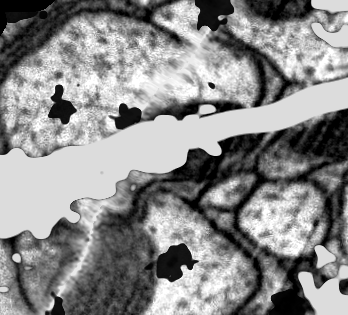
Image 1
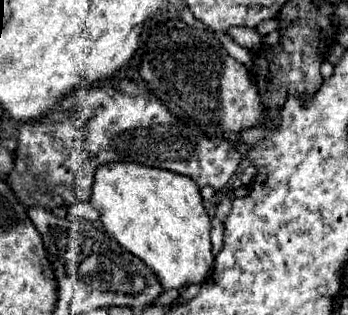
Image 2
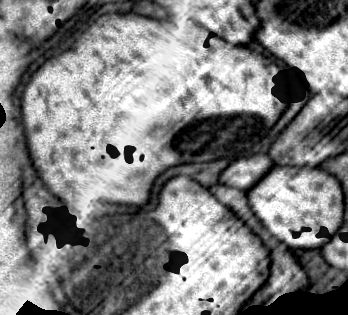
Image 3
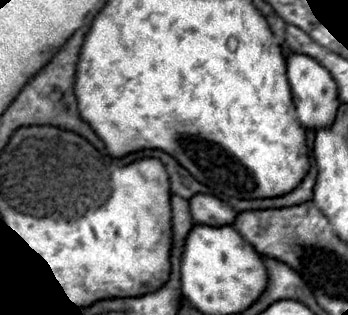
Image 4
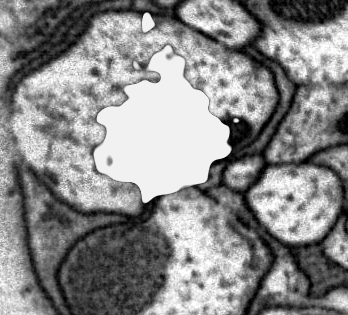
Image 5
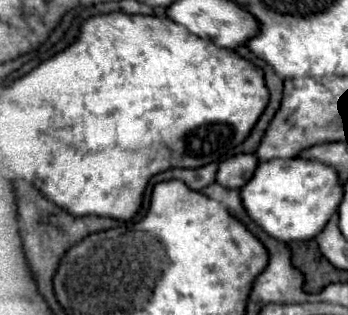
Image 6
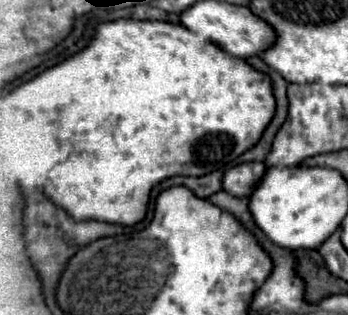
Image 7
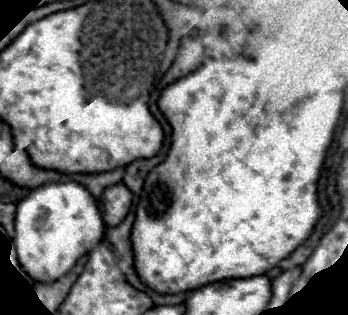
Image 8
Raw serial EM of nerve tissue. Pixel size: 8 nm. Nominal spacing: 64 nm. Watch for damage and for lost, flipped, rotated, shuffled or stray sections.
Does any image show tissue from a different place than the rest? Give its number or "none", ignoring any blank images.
2

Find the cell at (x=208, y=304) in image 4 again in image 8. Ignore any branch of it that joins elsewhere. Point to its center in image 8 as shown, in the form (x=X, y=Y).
(x=56, y=224)

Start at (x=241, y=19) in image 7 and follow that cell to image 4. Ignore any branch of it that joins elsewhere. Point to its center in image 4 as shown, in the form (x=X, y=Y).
(x=313, y=89)

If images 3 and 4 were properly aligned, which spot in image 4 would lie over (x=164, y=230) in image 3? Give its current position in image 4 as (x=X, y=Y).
(x=106, y=184)

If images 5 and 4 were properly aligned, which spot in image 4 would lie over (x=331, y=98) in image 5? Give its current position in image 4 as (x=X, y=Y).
(x=329, y=234)

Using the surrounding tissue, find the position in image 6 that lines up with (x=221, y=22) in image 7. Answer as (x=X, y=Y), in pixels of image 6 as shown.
(x=215, y=13)

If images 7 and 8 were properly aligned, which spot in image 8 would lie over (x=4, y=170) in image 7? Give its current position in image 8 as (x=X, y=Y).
(x=293, y=39)

